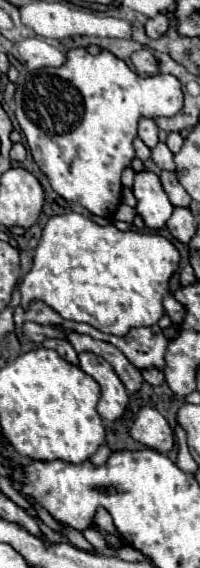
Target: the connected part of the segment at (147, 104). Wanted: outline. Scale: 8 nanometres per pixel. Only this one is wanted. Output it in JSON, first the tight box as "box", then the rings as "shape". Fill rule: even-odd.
{"box":[16,48,184,216],"shape":[[[86,48],[70,50],[68,60],[60,68],[44,68],[28,74],[16,86],[16,118],[26,136],[38,168],[48,176],[50,186],[68,202],[84,206],[94,216],[114,216],[122,202],[122,172],[134,160],[132,142],[142,118],[176,116],[182,110],[184,96],[180,82],[170,74],[140,76],[126,66],[124,60],[112,52],[102,50],[98,56],[86,52]]]}

